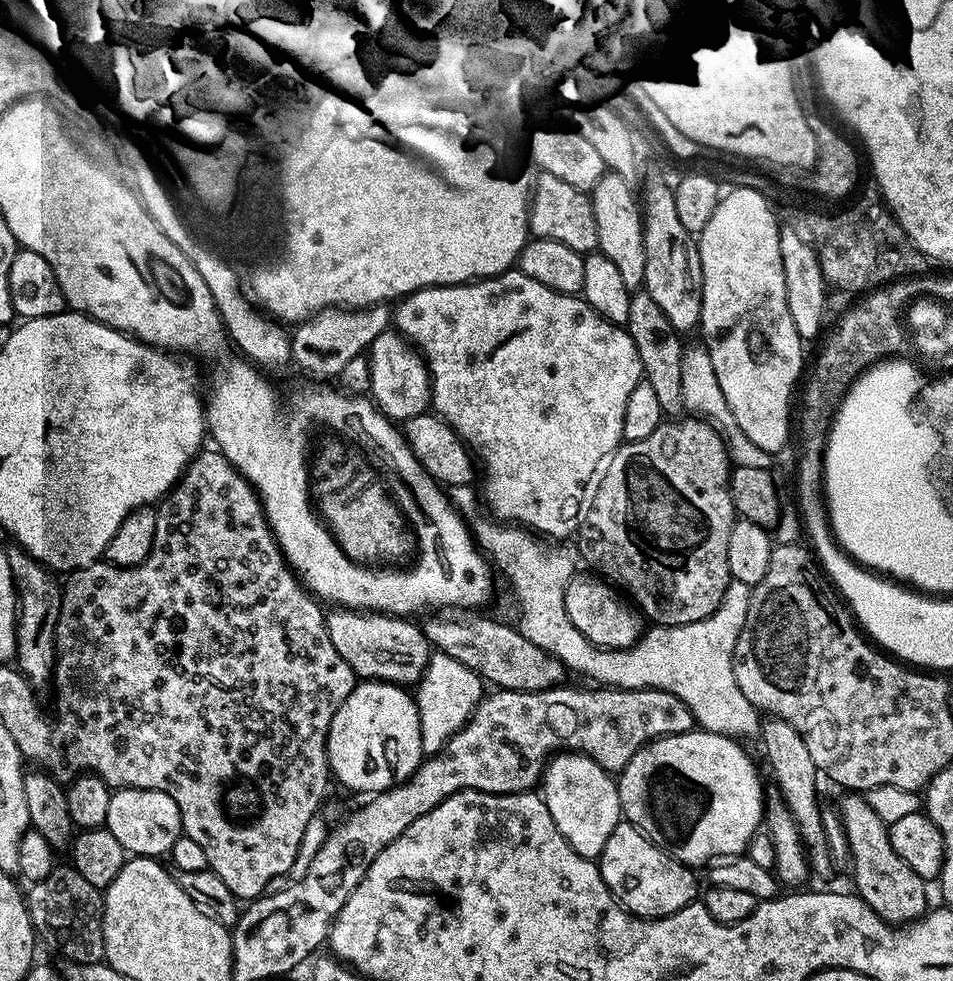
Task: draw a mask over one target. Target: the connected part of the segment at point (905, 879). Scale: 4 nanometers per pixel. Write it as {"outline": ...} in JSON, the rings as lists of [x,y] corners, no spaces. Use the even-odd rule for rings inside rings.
{"outline":[[[844,794],[838,803],[840,821],[846,830],[846,842],[850,865],[852,864],[852,880],[856,883],[855,895],[860,896],[888,924],[911,924],[929,911],[929,885],[921,876],[914,874],[898,854],[894,854],[894,846],[890,846],[888,825],[874,814],[867,799],[860,794]]]}

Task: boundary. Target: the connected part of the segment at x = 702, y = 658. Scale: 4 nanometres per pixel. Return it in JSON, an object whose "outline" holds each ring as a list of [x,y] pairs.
{"outline":[[[484,516],[470,520],[470,531],[491,567],[499,575],[501,572],[505,582],[512,587],[512,596],[520,611],[520,617],[514,620],[515,627],[534,646],[562,662],[569,673],[589,676],[592,679],[589,681],[597,685],[657,688],[674,694],[674,698],[682,698],[692,711],[693,721],[703,731],[733,738],[759,737],[761,713],[748,701],[746,694],[738,690],[732,669],[734,646],[746,622],[746,610],[750,610],[751,587],[733,579],[713,616],[689,624],[649,627],[630,648],[600,648],[579,632],[566,612],[566,588],[577,571],[577,557],[560,548],[564,546],[541,542],[523,527],[493,522]]]}

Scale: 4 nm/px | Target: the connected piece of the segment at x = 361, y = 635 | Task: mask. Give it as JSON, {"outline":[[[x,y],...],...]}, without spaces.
{"outline":[[[332,610],[326,623],[334,650],[364,680],[382,680],[386,684],[415,686],[420,683],[428,665],[430,645],[419,623],[403,616],[361,614],[356,610]]]}

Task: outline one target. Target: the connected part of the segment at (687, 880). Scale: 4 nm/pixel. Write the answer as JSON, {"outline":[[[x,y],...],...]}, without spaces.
{"outline":[[[621,822],[617,826],[614,834],[610,834],[610,842],[606,842],[598,863],[606,886],[619,900],[621,908],[633,916],[669,916],[697,899],[696,876],[692,873],[695,871],[668,852],[663,852],[633,824]]]}

